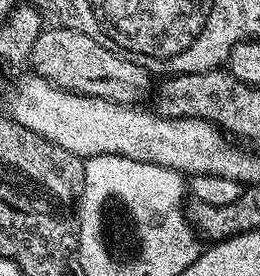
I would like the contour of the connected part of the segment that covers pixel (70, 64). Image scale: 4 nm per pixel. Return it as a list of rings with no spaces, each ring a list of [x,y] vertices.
[[[47,27],[37,35],[29,58],[29,65],[35,68],[32,69],[34,76],[43,77],[57,87],[70,89],[73,93],[100,97],[119,105],[138,106],[146,97],[148,100],[152,96],[153,75],[145,67],[109,51],[109,47],[101,47],[101,43],[89,39],[89,35],[81,31],[58,28]]]

